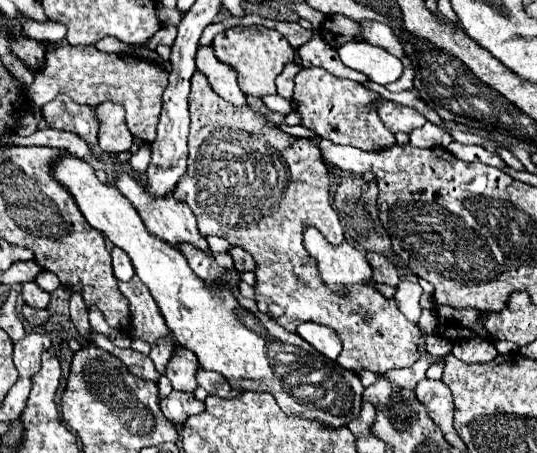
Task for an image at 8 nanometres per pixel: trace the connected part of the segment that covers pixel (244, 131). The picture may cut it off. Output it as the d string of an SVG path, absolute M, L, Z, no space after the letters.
M195 72L195 76L191 78L189 112L189 164L185 178L177 184L173 194L177 200L189 204L203 236L221 236L227 242L241 246L257 260L255 300L259 310L267 310L267 304L279 304L285 310L285 316L281 316L281 326L289 332L295 332L303 322L317 322L333 328L343 342L343 350L337 362L355 374L363 370L385 372L393 368L413 366L425 354L425 334L419 330L419 326L409 322L399 312L395 300L387 302L379 292L373 292L373 288L357 288L357 292L355 288L351 288L347 298L333 294L321 282L317 264L303 246L303 234L307 226L323 232L329 242L345 240L339 218L329 202L331 180L325 162L317 152L317 146L313 146L309 140L293 142L285 132L275 128L269 120L265 120L249 106L237 108L225 102L211 90L207 78L199 72Z

